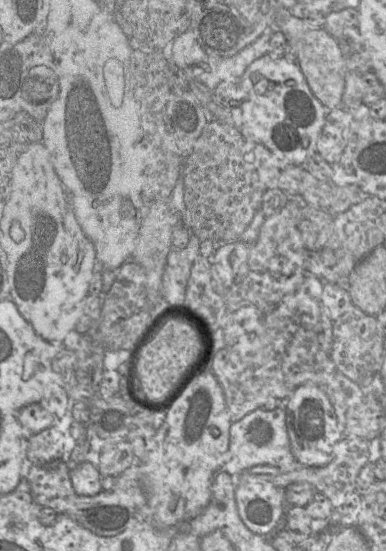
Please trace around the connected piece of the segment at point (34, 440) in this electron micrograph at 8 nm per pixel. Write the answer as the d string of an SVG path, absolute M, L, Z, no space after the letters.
M53 425L27 440L26 458L32 465L46 465L62 459L65 436Z

